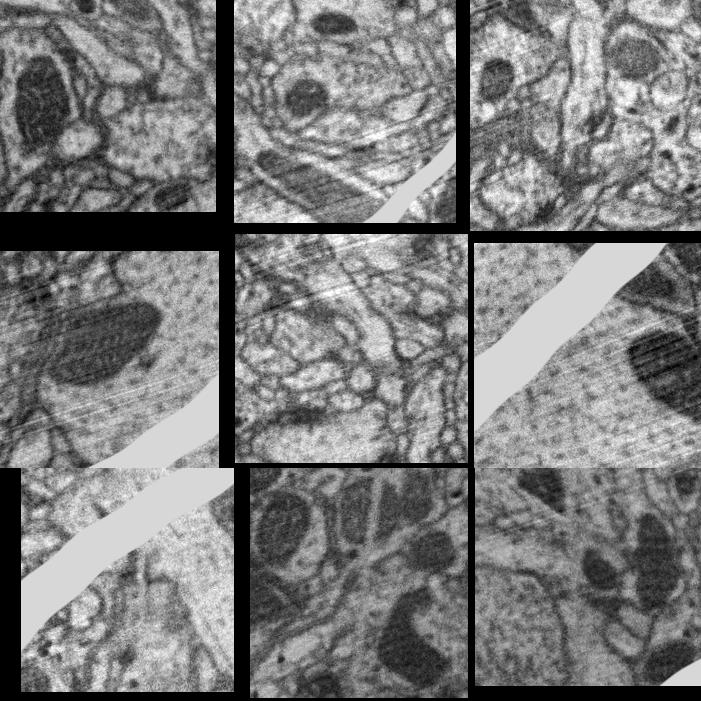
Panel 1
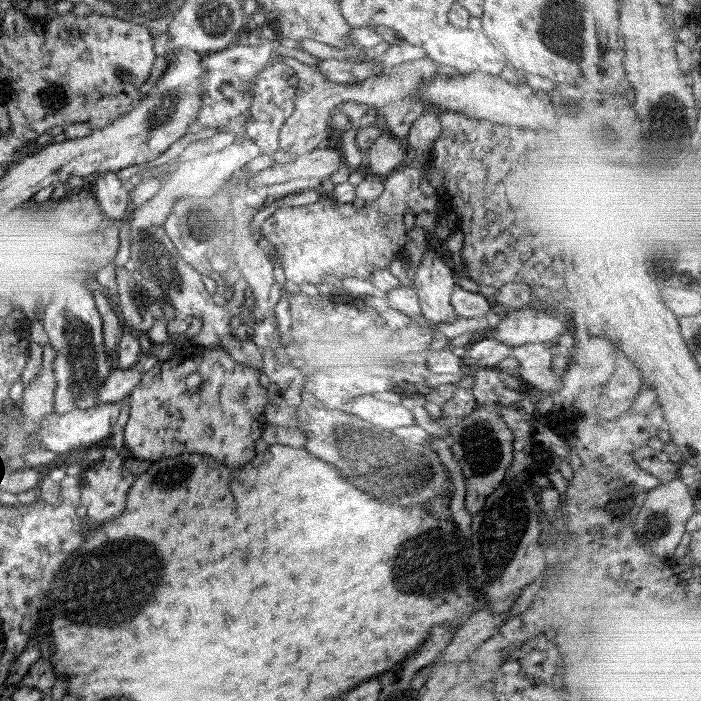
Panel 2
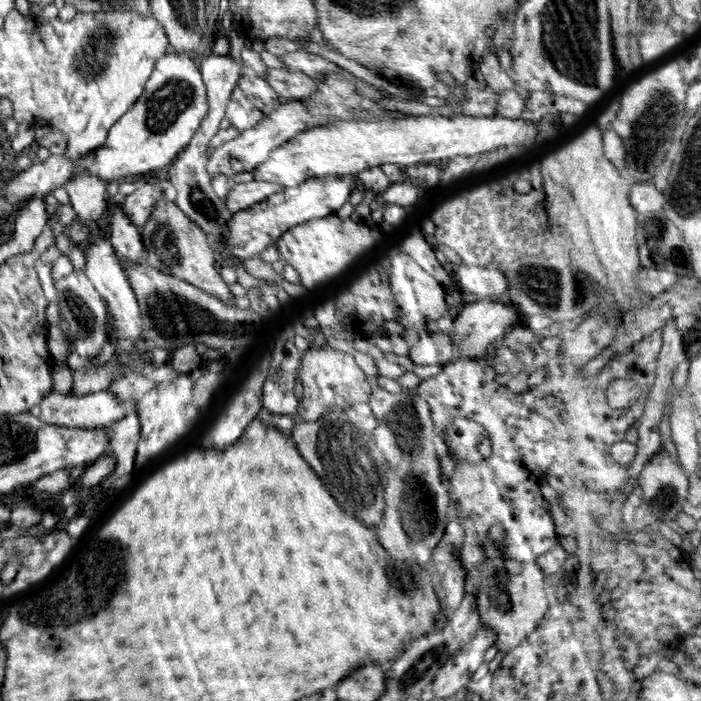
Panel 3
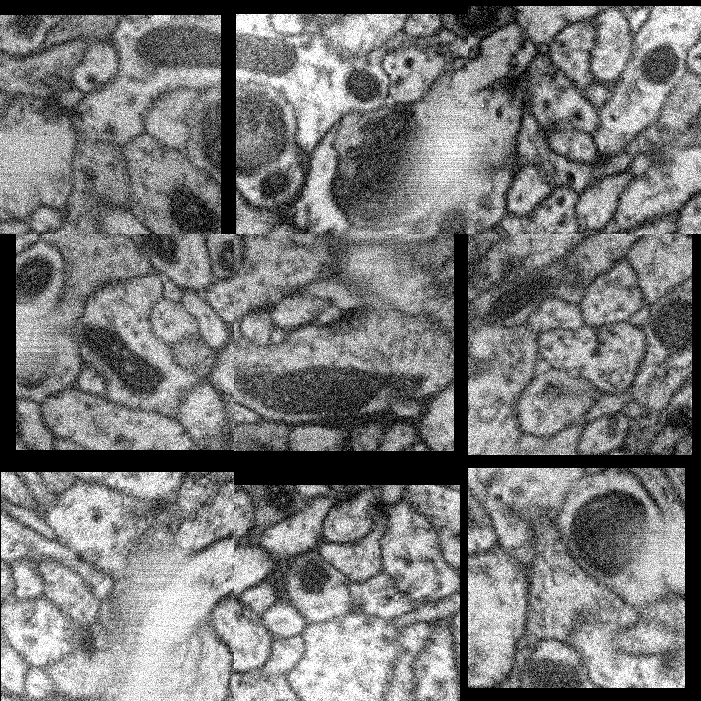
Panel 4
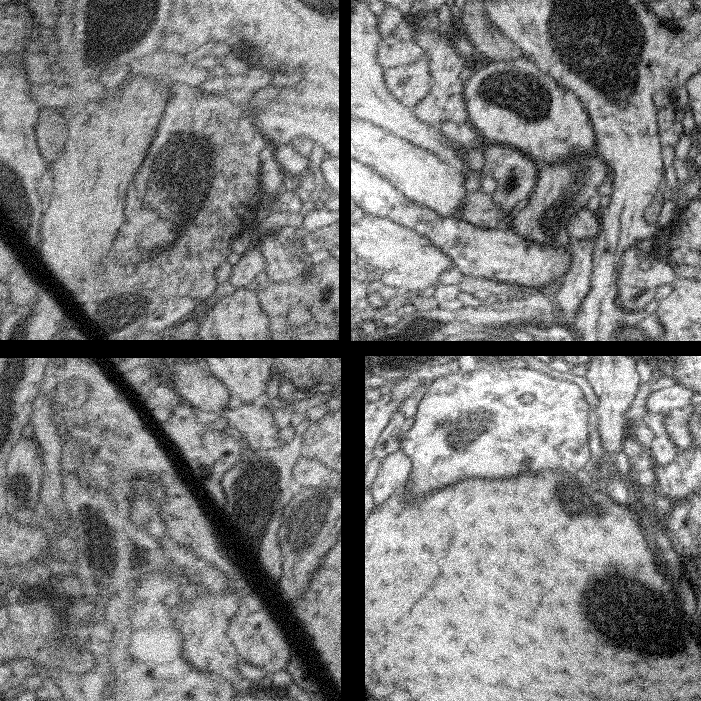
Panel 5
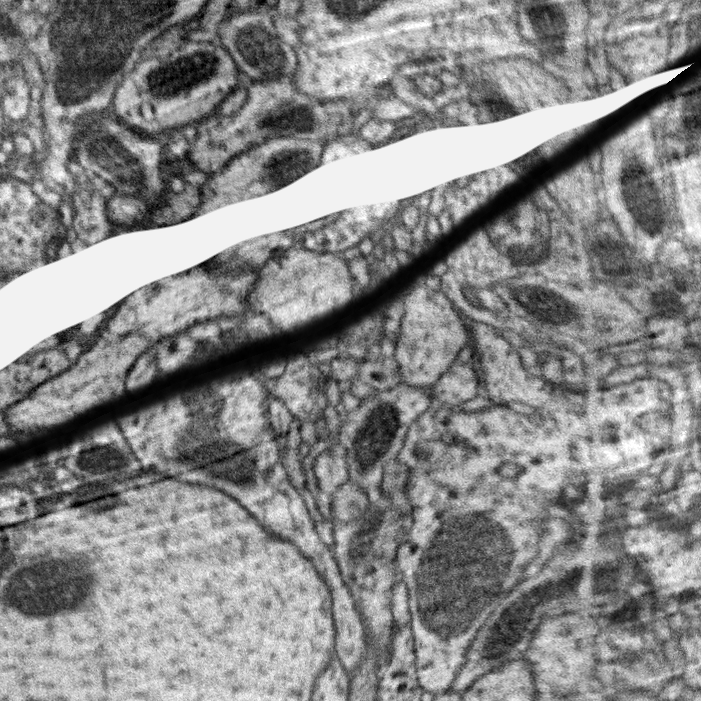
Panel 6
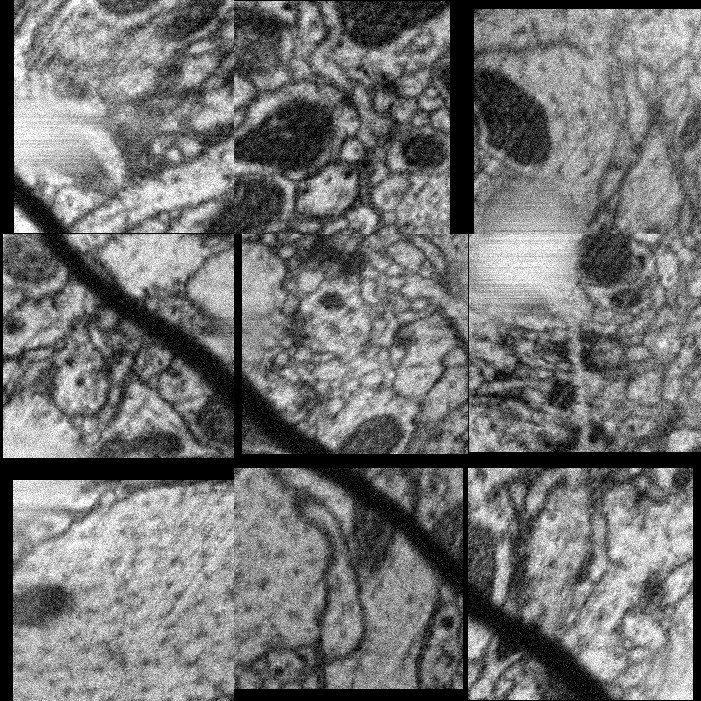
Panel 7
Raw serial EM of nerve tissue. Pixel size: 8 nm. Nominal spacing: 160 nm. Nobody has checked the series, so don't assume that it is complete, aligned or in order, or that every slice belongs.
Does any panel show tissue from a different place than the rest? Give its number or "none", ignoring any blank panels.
4

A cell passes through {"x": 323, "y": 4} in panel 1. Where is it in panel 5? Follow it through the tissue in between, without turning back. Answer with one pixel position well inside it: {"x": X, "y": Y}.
{"x": 409, "y": 262}

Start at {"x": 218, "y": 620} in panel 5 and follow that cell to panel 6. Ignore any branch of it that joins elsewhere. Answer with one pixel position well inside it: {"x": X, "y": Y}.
{"x": 499, "y": 700}

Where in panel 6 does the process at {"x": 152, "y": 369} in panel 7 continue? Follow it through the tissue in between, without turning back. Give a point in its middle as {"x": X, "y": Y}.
{"x": 169, "y": 302}

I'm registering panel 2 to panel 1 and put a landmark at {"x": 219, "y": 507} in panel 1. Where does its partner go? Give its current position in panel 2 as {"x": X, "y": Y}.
{"x": 652, "y": 258}

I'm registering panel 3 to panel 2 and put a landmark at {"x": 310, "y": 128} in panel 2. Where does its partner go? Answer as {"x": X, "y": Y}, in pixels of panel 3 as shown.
{"x": 309, "y": 141}

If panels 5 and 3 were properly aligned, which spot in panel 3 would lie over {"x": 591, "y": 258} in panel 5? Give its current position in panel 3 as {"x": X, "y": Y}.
{"x": 122, "y": 253}

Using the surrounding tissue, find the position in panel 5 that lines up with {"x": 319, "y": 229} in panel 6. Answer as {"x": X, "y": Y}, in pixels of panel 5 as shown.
{"x": 402, "y": 205}

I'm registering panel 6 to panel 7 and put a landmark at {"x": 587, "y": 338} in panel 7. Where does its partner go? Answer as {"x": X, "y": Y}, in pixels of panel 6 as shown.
{"x": 604, "y": 354}

